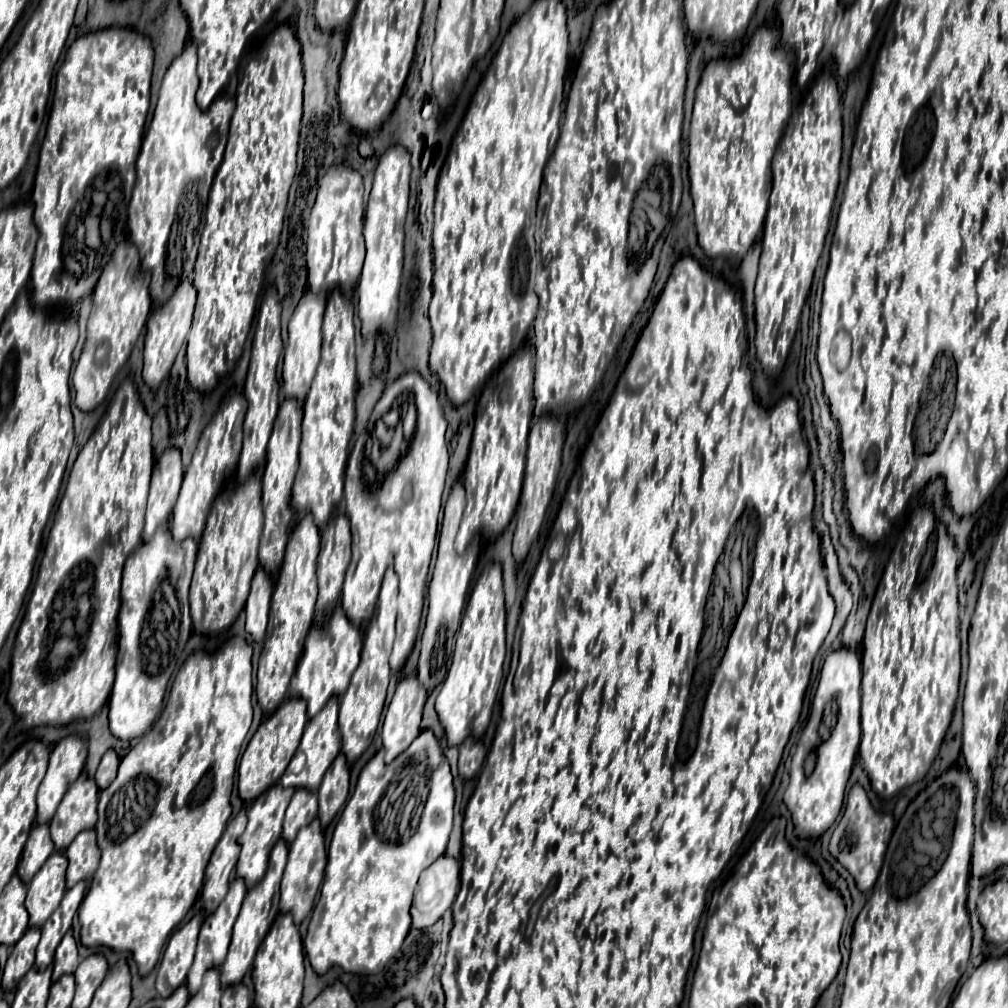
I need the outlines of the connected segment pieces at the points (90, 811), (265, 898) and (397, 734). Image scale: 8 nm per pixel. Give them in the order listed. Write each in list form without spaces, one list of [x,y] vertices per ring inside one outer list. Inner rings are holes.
[[[83,771],[79,779],[69,787],[55,817],[51,819],[51,841],[57,851],[65,851],[71,841],[85,829],[93,829],[97,823],[99,787]]]
[[[279,839],[279,843],[273,847],[271,851],[271,857],[269,857],[269,869],[267,869],[267,875],[263,877],[263,881],[259,885],[255,885],[253,889],[247,891],[247,897],[243,901],[243,907],[241,907],[241,913],[237,917],[237,923],[235,923],[235,929],[233,929],[233,941],[231,941],[231,947],[229,947],[229,955],[221,967],[221,987],[231,987],[231,985],[237,985],[241,983],[243,975],[251,969],[253,965],[253,959],[255,959],[255,953],[257,953],[257,947],[261,945],[261,941],[265,939],[271,923],[275,921],[275,917],[279,915],[279,883],[281,883],[281,875],[283,875],[283,869],[287,865],[287,843],[283,839]]]
[[[411,675],[399,681],[383,725],[383,749],[387,763],[401,755],[421,733],[419,725],[425,701],[427,691],[419,685],[417,677]]]

